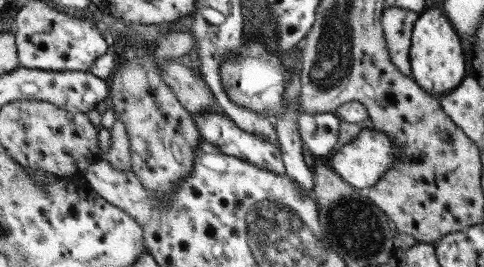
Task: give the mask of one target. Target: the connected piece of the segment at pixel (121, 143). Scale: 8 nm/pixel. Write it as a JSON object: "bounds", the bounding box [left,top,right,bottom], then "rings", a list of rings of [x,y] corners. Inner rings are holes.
{"bounds":[100,118,133,172],"rings":[[[116,118],[109,133],[111,133],[111,145],[100,155],[100,159],[110,161],[116,170],[126,172],[133,170],[132,140],[129,137],[127,126]]]}

